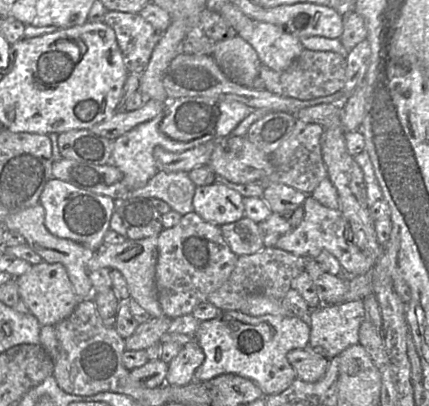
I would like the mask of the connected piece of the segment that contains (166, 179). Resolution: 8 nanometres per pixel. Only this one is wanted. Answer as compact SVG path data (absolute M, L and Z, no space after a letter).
M158 171L148 183L141 188L130 191L126 198L157 198L166 202L172 211L182 216L194 211L193 197L196 185L186 172L167 173Z

